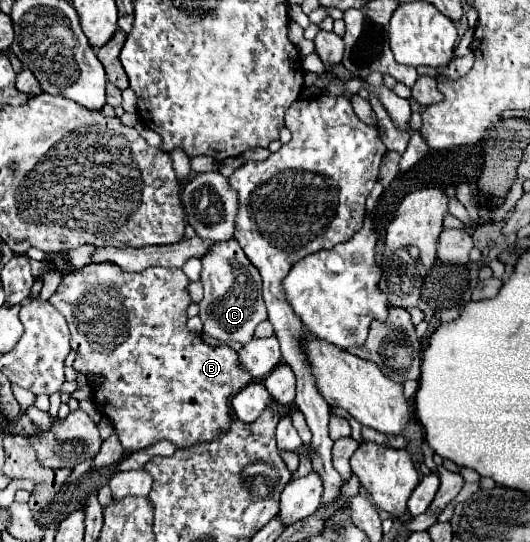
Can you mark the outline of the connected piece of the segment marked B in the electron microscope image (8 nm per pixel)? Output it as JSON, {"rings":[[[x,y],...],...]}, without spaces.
{"rings":[[[91,263],[91,265],[85,265],[83,269],[75,269],[71,271],[69,275],[63,275],[61,279],[61,285],[59,289],[51,295],[49,303],[67,319],[69,323],[69,331],[71,331],[71,349],[77,353],[77,359],[75,359],[75,369],[81,371],[83,375],[101,375],[105,381],[97,385],[97,389],[93,389],[93,401],[95,405],[99,407],[99,411],[103,415],[107,415],[115,429],[117,429],[117,435],[119,435],[119,441],[125,449],[131,449],[131,451],[141,451],[149,445],[153,445],[155,441],[161,441],[161,439],[169,439],[173,441],[179,449],[181,447],[189,447],[197,441],[207,441],[207,439],[215,439],[221,431],[225,431],[231,423],[231,399],[233,395],[237,395],[237,391],[241,391],[249,381],[251,381],[251,373],[245,371],[245,367],[241,367],[237,363],[239,359],[239,353],[235,349],[231,349],[229,345],[221,345],[221,347],[211,347],[207,345],[199,335],[191,333],[187,329],[187,317],[185,317],[185,309],[187,305],[191,303],[189,295],[187,295],[187,285],[189,285],[189,279],[185,277],[185,273],[181,269],[171,269],[171,267],[147,267],[145,271],[141,273],[125,273],[121,271],[121,267],[117,267],[115,263]]]}

